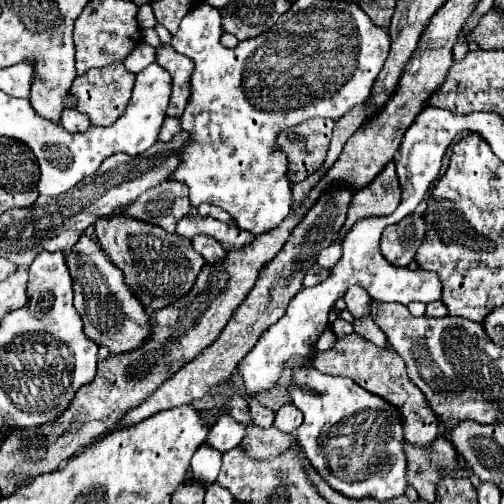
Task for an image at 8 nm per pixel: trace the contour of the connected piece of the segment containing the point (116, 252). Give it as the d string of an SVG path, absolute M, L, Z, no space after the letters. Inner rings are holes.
M123 214L115 220L99 220L99 224L95 224L95 234L101 250L123 272L125 284L147 312L161 310L183 298L193 288L199 270L205 266L205 258L193 250L189 238L175 232L169 234L163 228L131 220Z

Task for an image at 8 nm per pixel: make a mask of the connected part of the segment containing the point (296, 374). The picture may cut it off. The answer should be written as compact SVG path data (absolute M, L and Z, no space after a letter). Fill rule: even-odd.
M309 362L293 366L291 382L289 396L305 416L295 438L321 478L335 492L355 500L373 498L385 502L403 496L407 488L407 462L403 452L403 424L395 408L347 378L321 374Z

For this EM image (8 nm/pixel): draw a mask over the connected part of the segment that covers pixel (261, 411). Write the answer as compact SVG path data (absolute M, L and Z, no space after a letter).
M257 400L251 402L251 422L259 428L271 428L273 426L273 410L263 408Z

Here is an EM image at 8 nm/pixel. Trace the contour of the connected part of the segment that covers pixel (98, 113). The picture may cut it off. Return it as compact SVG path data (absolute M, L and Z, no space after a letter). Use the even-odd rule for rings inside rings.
M111 64L107 68L93 68L91 72L77 76L69 92L75 92L75 98L79 100L75 110L87 114L91 118L91 124L109 126L123 114L127 100L131 98L133 82L135 82L135 74L127 72L123 64Z

